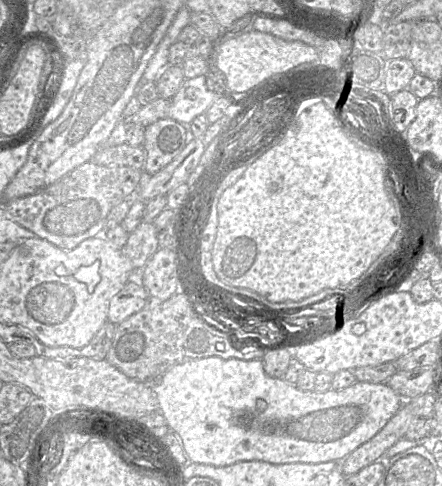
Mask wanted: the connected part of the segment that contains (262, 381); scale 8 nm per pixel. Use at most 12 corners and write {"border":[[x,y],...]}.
{"border":[[262,359],[186,360],[154,384],[193,463],[343,461],[404,400],[326,392]]}

